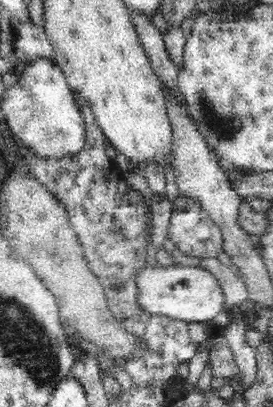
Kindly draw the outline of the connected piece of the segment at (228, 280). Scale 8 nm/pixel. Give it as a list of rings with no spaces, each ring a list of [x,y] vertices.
[[[217,256],[199,258],[200,269],[207,271],[217,279],[224,293],[224,307],[230,311],[248,299],[246,284],[243,279],[231,271],[230,265],[223,263]]]

